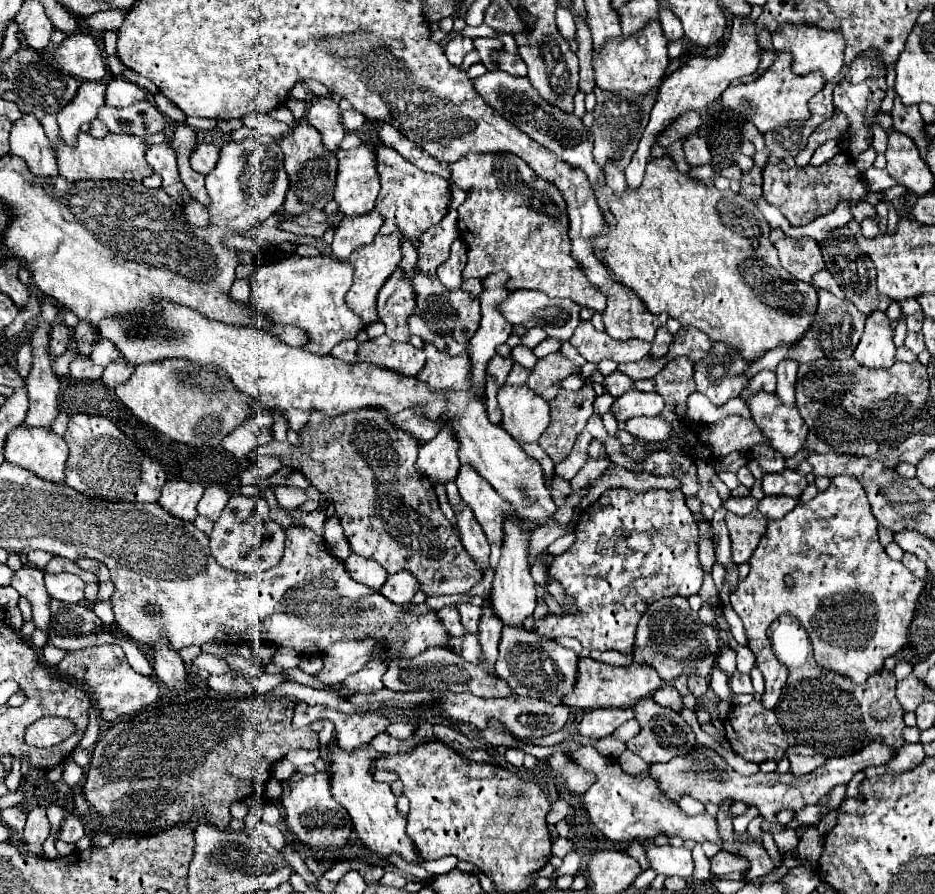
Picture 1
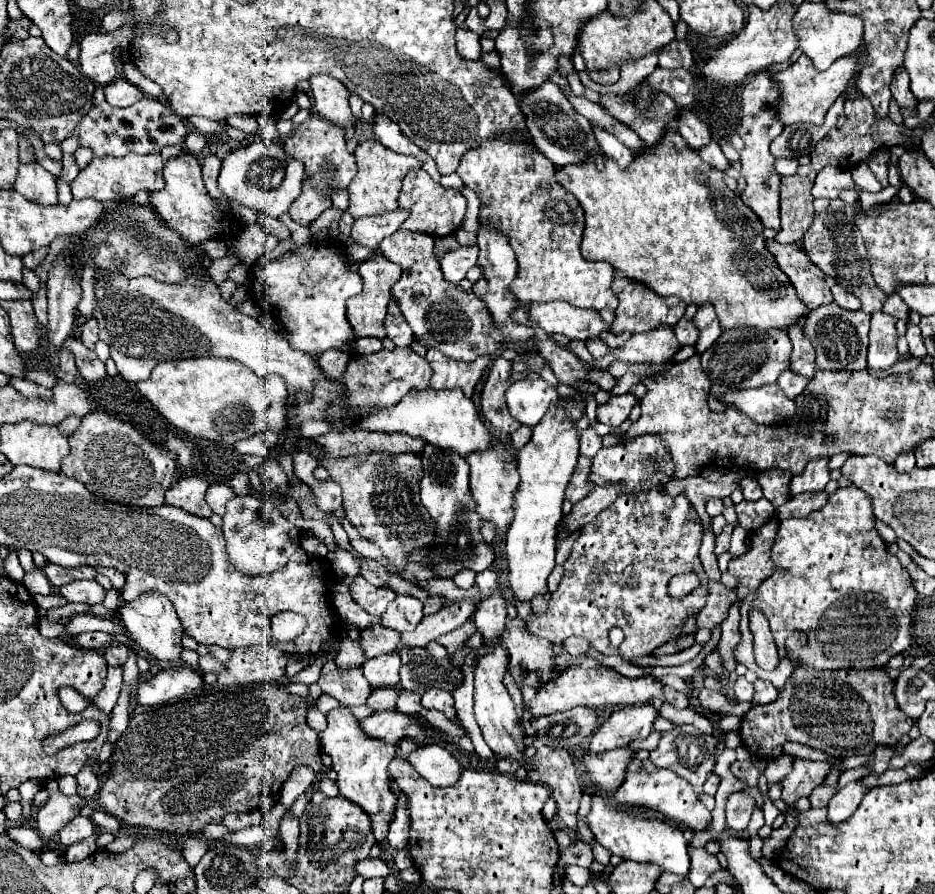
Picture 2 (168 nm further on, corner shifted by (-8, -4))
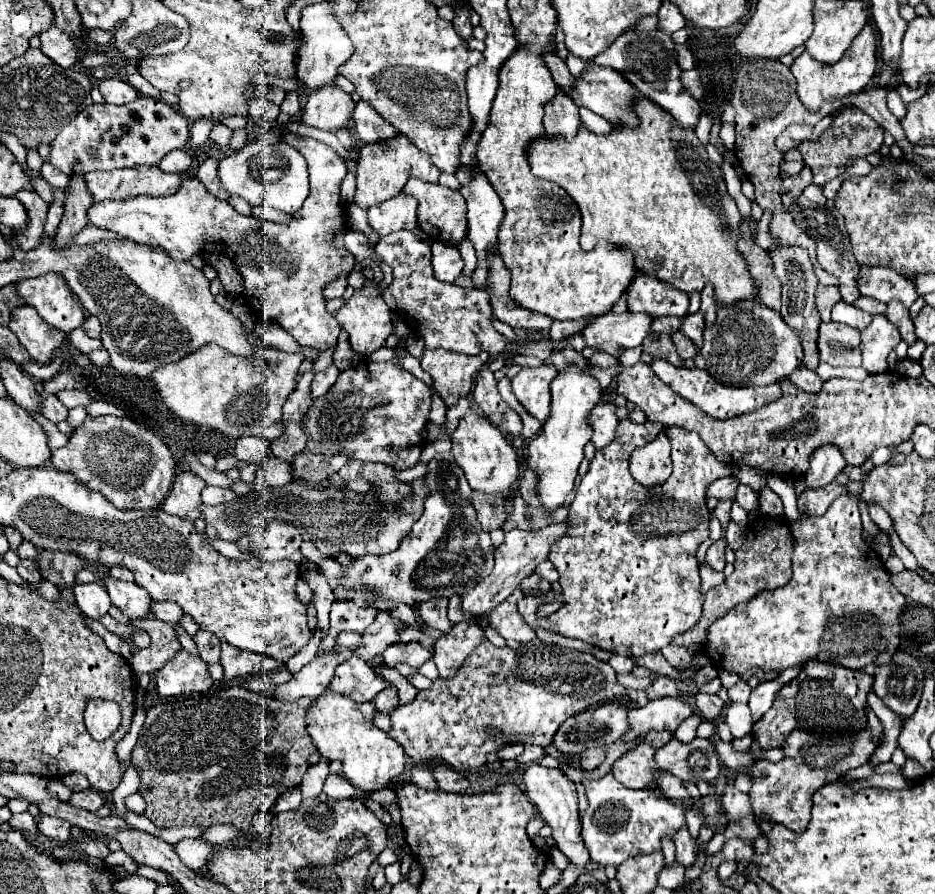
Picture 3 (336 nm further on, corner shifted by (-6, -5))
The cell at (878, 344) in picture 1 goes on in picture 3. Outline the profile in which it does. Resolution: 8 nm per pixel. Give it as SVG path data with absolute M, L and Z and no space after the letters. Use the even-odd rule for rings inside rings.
M873 316L871 324L861 332L861 352L863 368L869 374L879 374L887 370L889 352L901 342L899 330L891 326L885 316Z

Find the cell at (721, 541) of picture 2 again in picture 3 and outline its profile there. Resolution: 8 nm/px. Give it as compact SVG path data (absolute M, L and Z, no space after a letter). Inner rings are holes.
M723 538L719 542L715 542L707 552L707 564L717 572L723 572L725 564L727 564L723 558L723 552L725 552L725 540Z

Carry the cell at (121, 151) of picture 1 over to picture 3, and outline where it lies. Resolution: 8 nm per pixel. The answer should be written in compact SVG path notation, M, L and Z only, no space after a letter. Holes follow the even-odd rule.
M135 166L109 172L87 172L85 182L95 202L125 200L131 196L175 194L189 172L163 172L159 166Z

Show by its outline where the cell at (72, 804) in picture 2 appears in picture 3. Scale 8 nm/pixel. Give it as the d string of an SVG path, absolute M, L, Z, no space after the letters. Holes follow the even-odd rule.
M87 788L87 790L75 792L73 798L71 798L71 804L79 806L79 808L85 808L89 812L97 812L105 804L105 798L99 792L95 792L93 788Z

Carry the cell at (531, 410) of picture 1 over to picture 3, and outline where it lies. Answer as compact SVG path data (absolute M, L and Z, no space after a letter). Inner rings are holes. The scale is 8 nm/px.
M539 366L539 368L521 368L521 372L511 380L517 400L539 422L545 422L547 410L551 410L549 384L555 376L557 376L555 366Z

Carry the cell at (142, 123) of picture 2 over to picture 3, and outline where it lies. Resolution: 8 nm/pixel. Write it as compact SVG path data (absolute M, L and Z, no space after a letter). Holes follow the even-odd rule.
M139 96L137 100L115 106L115 104L91 104L79 116L69 122L49 144L49 158L45 162L53 164L67 176L85 174L91 170L115 170L133 166L153 166L161 158L177 148L183 148L189 140L191 122L175 108L159 98Z

